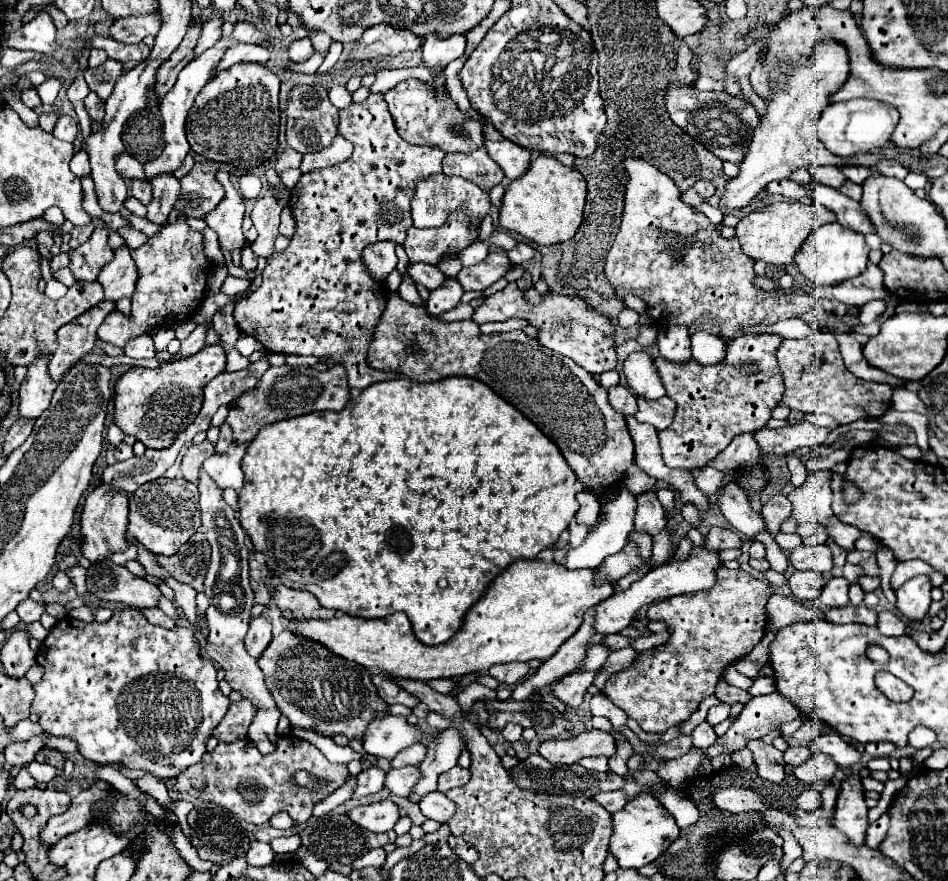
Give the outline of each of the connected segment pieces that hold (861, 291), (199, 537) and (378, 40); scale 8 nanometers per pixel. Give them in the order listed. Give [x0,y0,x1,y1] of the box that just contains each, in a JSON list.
[[832,262,888,306],[156,532,210,592],[348,24,422,60]]

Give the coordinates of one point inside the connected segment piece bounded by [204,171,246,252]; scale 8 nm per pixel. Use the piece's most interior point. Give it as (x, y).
(228, 227)

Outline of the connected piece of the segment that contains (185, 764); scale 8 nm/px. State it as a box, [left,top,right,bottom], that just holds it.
[30,608,230,778]

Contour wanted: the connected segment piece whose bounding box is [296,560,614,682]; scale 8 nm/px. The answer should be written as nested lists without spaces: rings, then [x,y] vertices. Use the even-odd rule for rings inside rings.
[[[528,560],[506,568],[484,594],[484,600],[468,612],[464,628],[448,644],[426,646],[412,630],[404,612],[386,618],[364,620],[354,616],[334,616],[330,620],[296,622],[296,634],[312,636],[320,644],[332,648],[338,656],[354,660],[366,668],[380,668],[396,678],[432,680],[432,678],[460,678],[470,672],[488,670],[494,664],[546,660],[562,642],[566,642],[582,624],[584,612],[612,594],[612,586],[596,586],[594,570],[568,570],[556,562]]]

